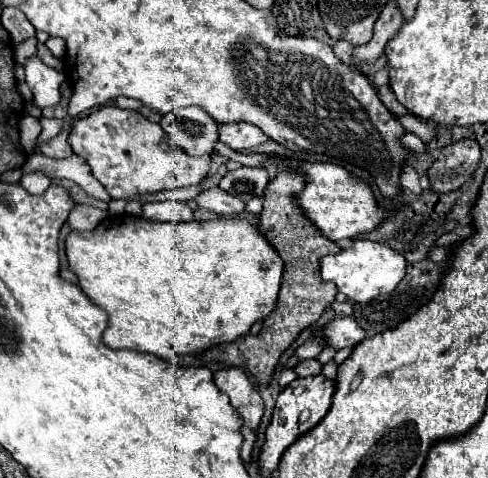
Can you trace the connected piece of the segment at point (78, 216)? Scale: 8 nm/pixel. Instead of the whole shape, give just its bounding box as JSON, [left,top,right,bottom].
[69,205,107,231]

